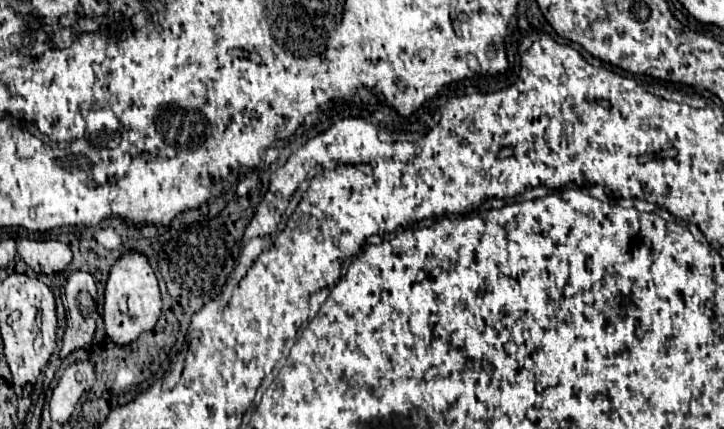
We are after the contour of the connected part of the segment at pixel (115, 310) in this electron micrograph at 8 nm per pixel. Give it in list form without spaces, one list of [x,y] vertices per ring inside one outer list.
[[[128,249],[110,269],[110,277],[104,293],[104,325],[106,333],[118,345],[128,345],[138,339],[140,333],[150,331],[160,317],[160,291],[154,269],[144,253]]]

